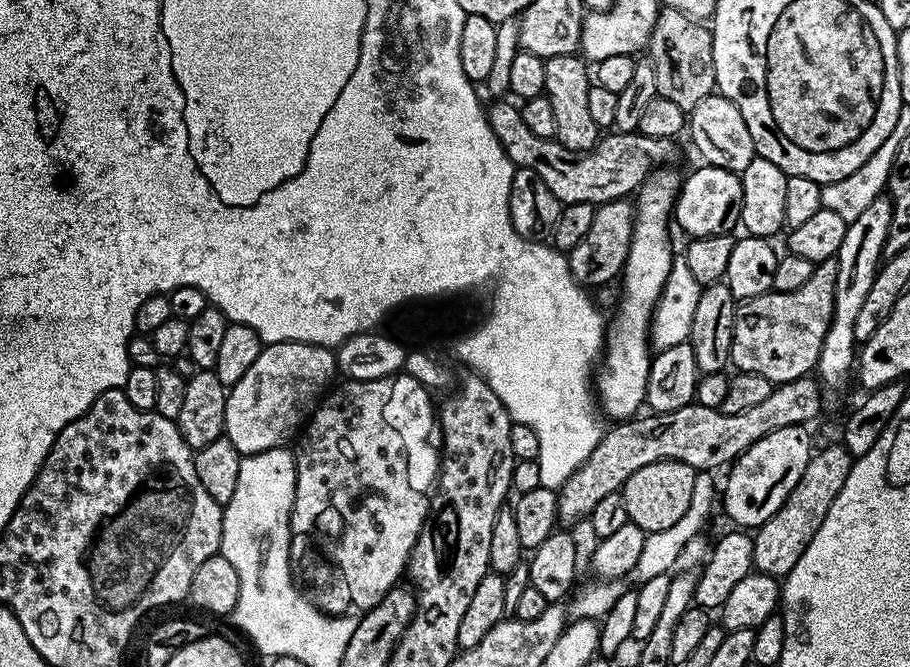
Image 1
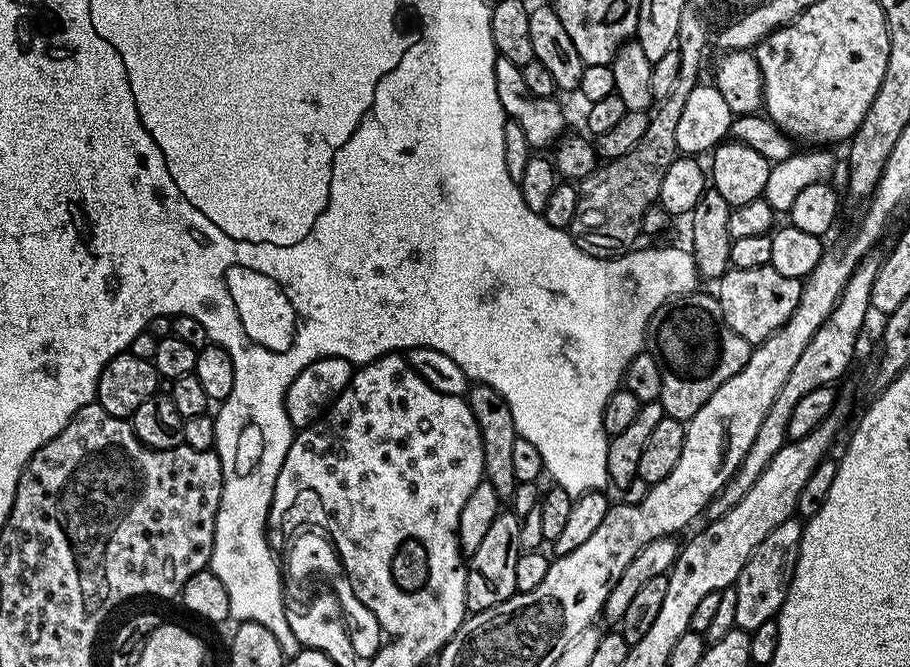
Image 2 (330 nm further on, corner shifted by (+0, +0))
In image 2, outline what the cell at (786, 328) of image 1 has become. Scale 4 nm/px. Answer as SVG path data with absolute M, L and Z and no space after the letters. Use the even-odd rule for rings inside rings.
M767 264L754 270L729 267L720 277L718 287L720 289L715 289L714 295L722 306L726 326L755 346L770 338L770 334L777 332L791 318L800 301L802 284L794 278L786 278L786 274L778 274L778 270Z

